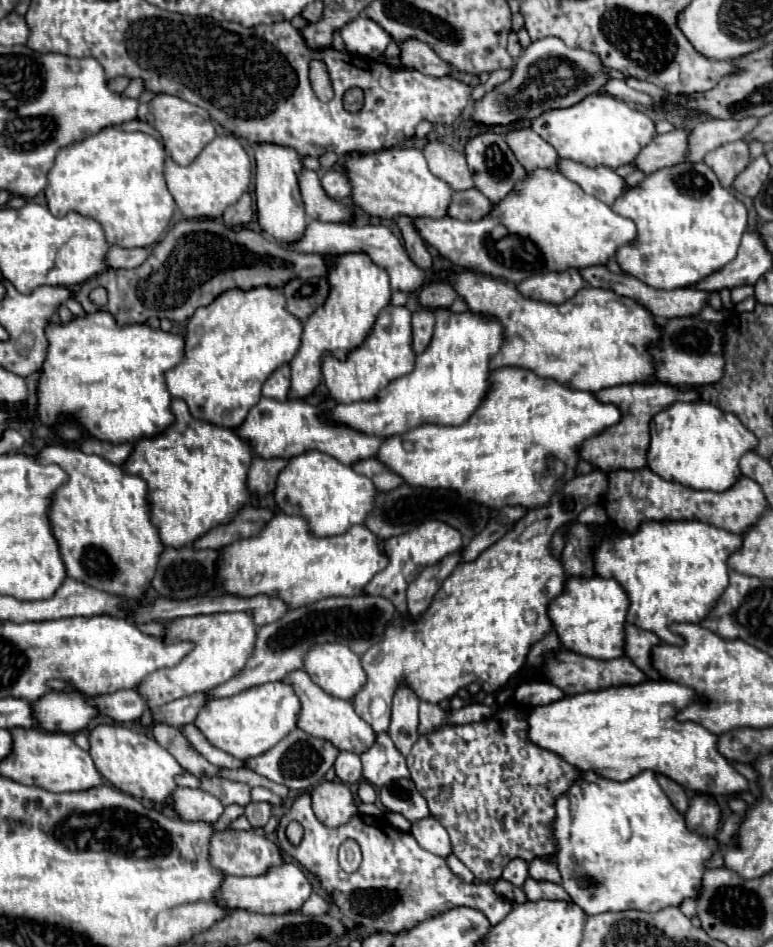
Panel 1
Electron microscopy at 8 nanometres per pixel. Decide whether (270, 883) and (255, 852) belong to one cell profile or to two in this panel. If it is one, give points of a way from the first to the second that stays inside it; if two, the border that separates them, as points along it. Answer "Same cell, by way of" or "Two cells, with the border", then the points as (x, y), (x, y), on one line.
Two cells, with the border (226, 875), (257, 877), (265, 875), (275, 866), (286, 863)

